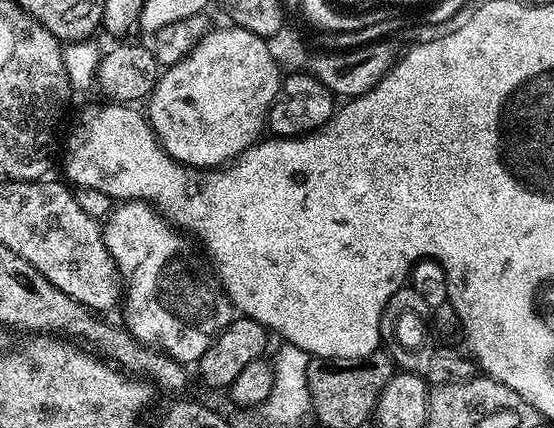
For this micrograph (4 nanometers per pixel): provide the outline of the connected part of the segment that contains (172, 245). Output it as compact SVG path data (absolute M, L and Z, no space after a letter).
M129 199L118 204L104 222L103 232L107 251L111 251L123 282L123 303L126 304L124 328L139 343L174 357L186 367L192 366L235 319L233 302L225 294L206 254L201 249L193 249L192 243L177 225L170 223L154 206L141 199Z

